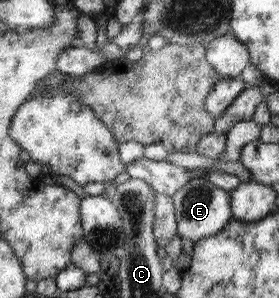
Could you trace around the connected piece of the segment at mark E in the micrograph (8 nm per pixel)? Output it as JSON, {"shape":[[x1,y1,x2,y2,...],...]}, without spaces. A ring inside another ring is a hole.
{"shape":[[202,176,188,181,173,196,173,201,178,217,178,232,183,240,188,239,194,244,209,236,218,234,234,219,231,191,218,187,218,185]]}

